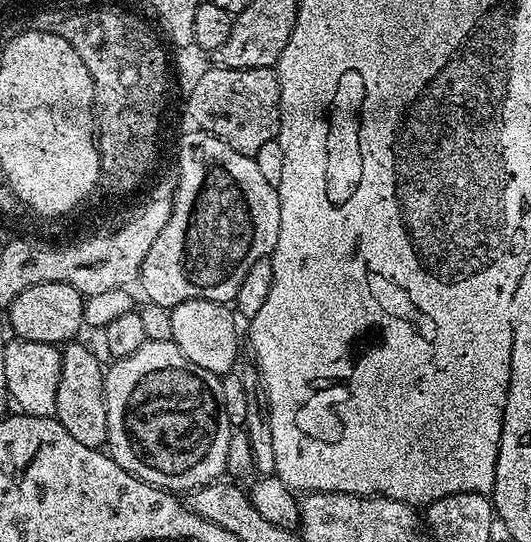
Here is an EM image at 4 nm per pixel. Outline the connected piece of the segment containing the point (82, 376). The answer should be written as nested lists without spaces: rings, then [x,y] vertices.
[[[71,340],[61,347],[62,371],[60,372],[60,388],[56,388],[56,408],[53,417],[57,418],[64,428],[68,428],[71,436],[80,440],[80,444],[88,444],[88,448],[106,446],[108,436],[108,416],[106,415],[106,380],[104,366],[98,363],[98,358],[82,343],[82,340]]]

